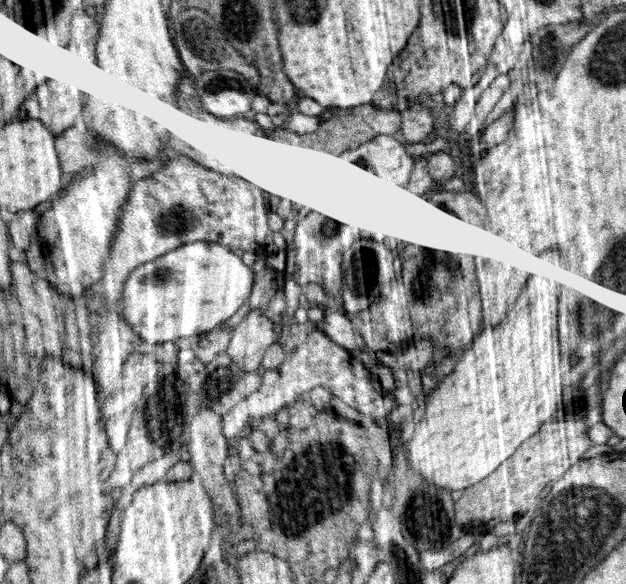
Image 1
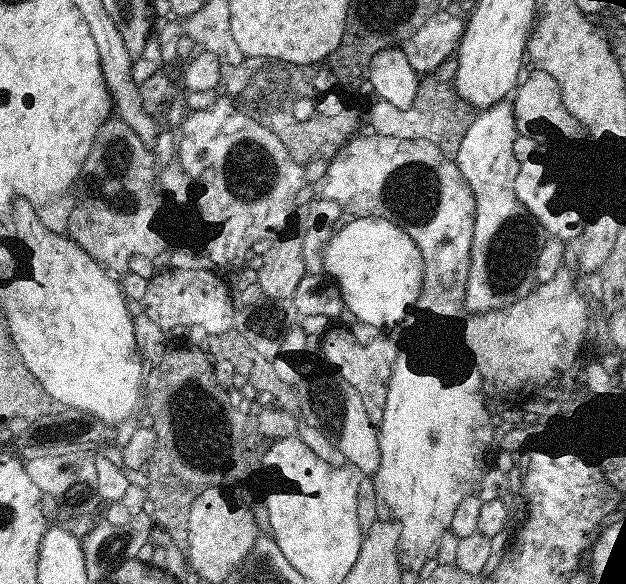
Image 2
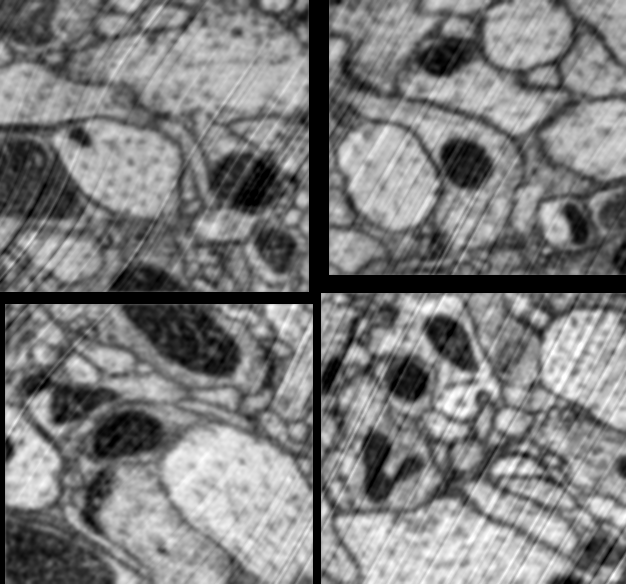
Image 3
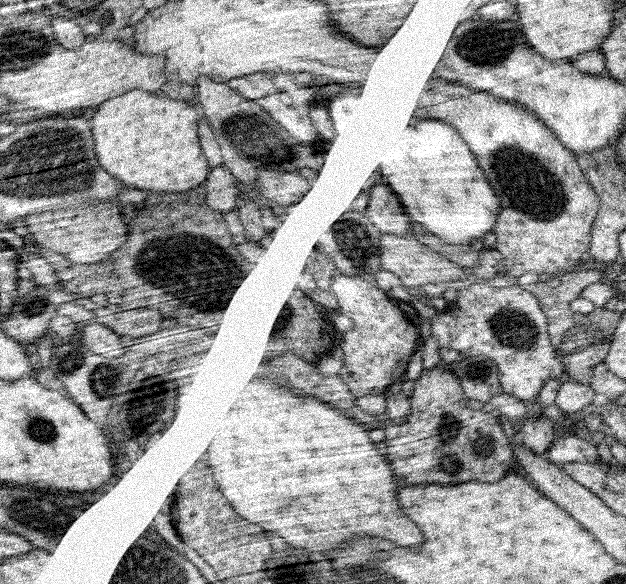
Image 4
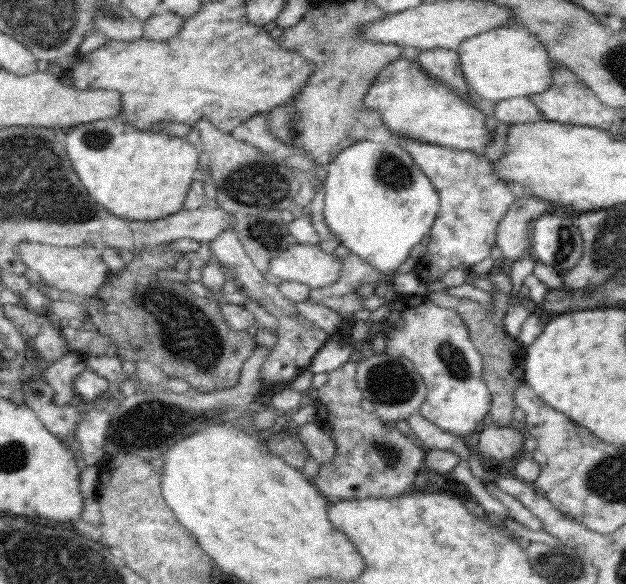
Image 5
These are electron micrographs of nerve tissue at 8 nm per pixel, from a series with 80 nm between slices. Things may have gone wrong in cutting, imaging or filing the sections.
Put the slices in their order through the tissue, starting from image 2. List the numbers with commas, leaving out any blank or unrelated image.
2, 4, 3, 1, 5

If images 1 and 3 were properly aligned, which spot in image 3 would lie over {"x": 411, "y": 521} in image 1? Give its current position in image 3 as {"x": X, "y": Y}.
{"x": 144, "y": 417}

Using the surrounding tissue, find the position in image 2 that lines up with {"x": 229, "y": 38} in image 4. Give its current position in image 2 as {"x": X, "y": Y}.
{"x": 419, "y": 439}

